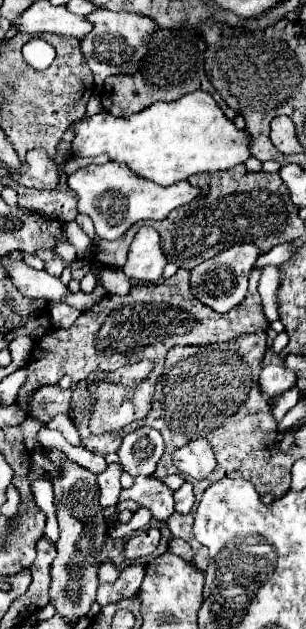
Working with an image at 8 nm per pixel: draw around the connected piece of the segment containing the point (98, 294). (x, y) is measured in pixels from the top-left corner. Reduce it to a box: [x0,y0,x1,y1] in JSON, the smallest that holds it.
[68,269,108,311]

